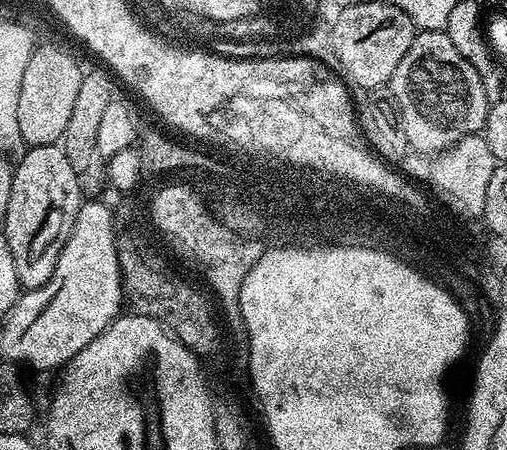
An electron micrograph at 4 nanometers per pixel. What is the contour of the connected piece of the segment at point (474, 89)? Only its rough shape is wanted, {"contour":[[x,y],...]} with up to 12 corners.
{"contour":[[419,30],[388,84],[411,152],[479,134],[490,104],[445,31]]}

